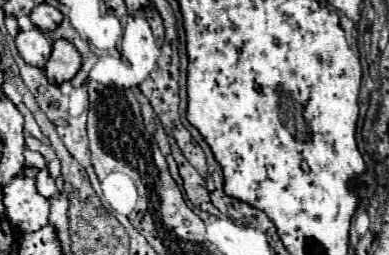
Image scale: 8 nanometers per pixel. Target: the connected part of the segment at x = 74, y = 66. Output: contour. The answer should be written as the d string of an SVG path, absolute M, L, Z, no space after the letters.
M58 39L52 47L52 55L46 63L46 77L52 85L62 85L70 81L82 67L78 49L64 39Z

